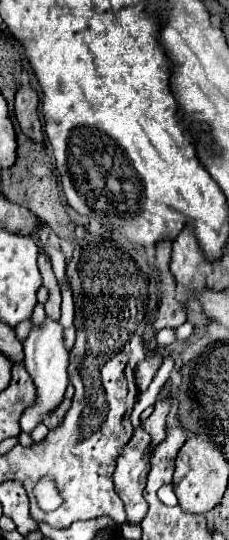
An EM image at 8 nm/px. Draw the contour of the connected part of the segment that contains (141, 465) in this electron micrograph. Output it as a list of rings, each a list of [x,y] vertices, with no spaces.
[[[140,425],[116,459],[114,485],[116,493],[126,505],[126,515],[130,523],[140,523],[148,511],[146,499],[142,497],[146,487],[146,475],[150,469],[148,445],[150,435]]]

